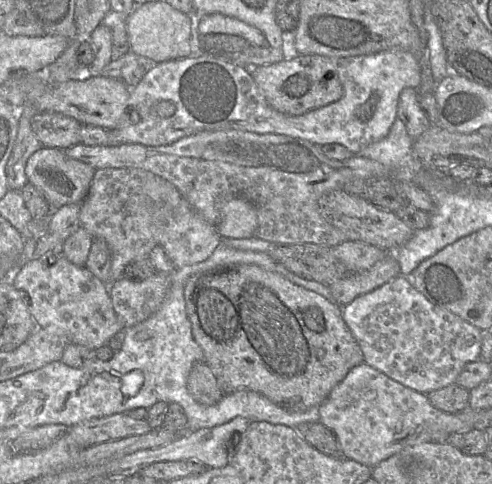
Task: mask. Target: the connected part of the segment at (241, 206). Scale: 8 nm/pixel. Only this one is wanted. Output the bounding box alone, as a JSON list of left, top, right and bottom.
[217,197,258,239]

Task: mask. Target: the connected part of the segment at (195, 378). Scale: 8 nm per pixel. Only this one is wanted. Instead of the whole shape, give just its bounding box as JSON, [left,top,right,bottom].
[187,360,223,406]

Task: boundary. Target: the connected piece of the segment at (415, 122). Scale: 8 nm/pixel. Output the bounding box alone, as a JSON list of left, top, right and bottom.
[397,88,431,140]

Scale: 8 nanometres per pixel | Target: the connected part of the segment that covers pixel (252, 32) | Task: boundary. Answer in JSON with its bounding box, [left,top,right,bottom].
[196,13,267,46]

